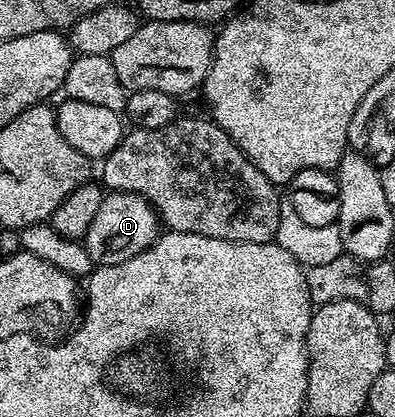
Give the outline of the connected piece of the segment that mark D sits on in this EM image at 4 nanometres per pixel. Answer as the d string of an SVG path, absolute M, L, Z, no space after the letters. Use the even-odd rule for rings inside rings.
M110 193L103 198L92 225L88 225L84 246L94 265L107 267L120 261L128 261L128 257L136 257L136 253L148 249L159 234L158 212L147 199L139 195Z

